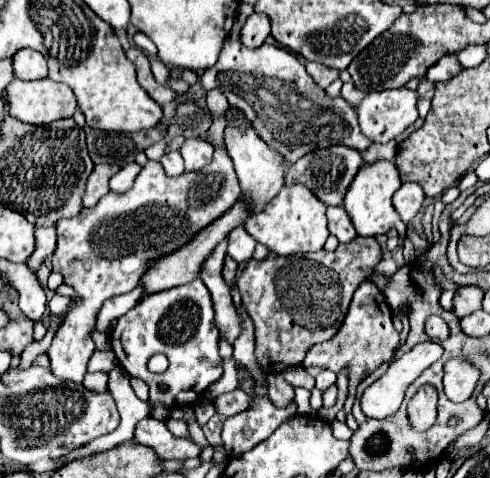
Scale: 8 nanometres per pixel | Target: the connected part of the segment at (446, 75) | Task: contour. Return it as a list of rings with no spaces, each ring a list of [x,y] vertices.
[[[441,57],[441,61],[437,61],[437,65],[433,65],[433,69],[429,69],[425,79],[431,83],[447,83],[461,71],[465,71],[465,67],[459,63],[457,57]]]

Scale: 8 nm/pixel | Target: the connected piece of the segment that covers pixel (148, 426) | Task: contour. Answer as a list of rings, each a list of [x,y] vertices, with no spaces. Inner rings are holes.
[[[145,417],[137,423],[135,437],[141,445],[153,447],[155,453],[165,461],[171,461],[171,459],[185,461],[185,459],[197,457],[202,451],[202,448],[195,445],[191,439],[179,439],[173,433],[169,433],[169,429],[165,427],[165,421],[157,421],[151,417]]]

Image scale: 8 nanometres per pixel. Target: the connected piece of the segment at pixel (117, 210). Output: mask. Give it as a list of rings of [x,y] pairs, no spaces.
[[[217,88],[207,92],[206,106],[213,115],[209,127],[215,145],[213,163],[201,171],[167,177],[161,163],[147,161],[127,193],[107,193],[95,207],[81,209],[77,217],[55,225],[59,239],[53,253],[53,271],[59,271],[65,277],[65,283],[79,295],[79,301],[71,303],[71,309],[63,317],[47,351],[51,369],[59,379],[83,381],[87,363],[95,351],[91,333],[95,331],[95,321],[103,303],[115,295],[133,291],[145,273],[149,259],[163,257],[185,245],[193,233],[221,217],[239,199],[239,179],[233,161],[223,147],[223,129],[226,128],[223,113],[229,103]]]

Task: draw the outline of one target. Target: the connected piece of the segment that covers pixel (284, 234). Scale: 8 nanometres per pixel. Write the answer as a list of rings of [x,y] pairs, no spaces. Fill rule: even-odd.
[[[305,185],[283,187],[267,203],[267,207],[261,213],[257,213],[245,221],[245,229],[259,243],[267,245],[269,251],[273,251],[273,253],[295,255],[295,253],[319,251],[325,245],[325,239],[329,237],[325,209],[327,209],[325,203],[317,201],[317,197],[313,197],[313,193]]]

